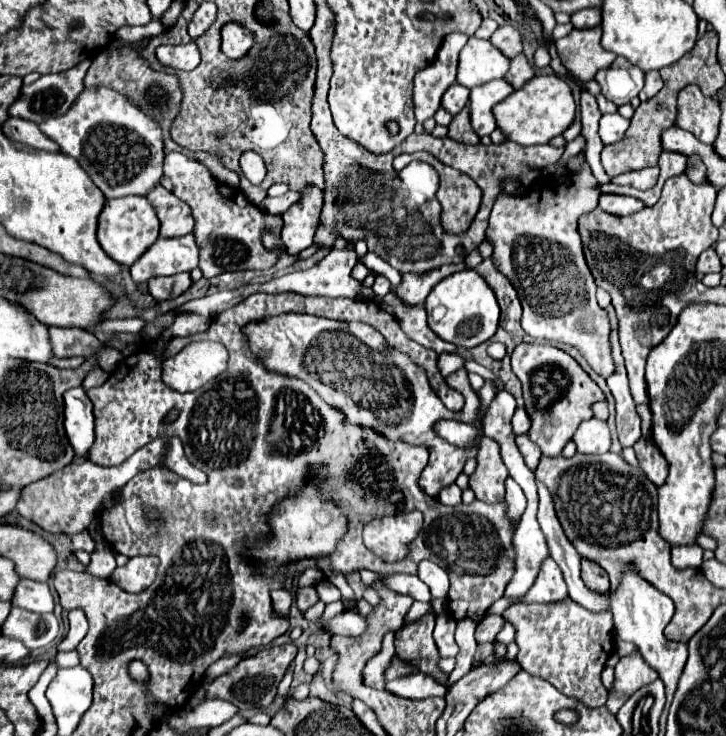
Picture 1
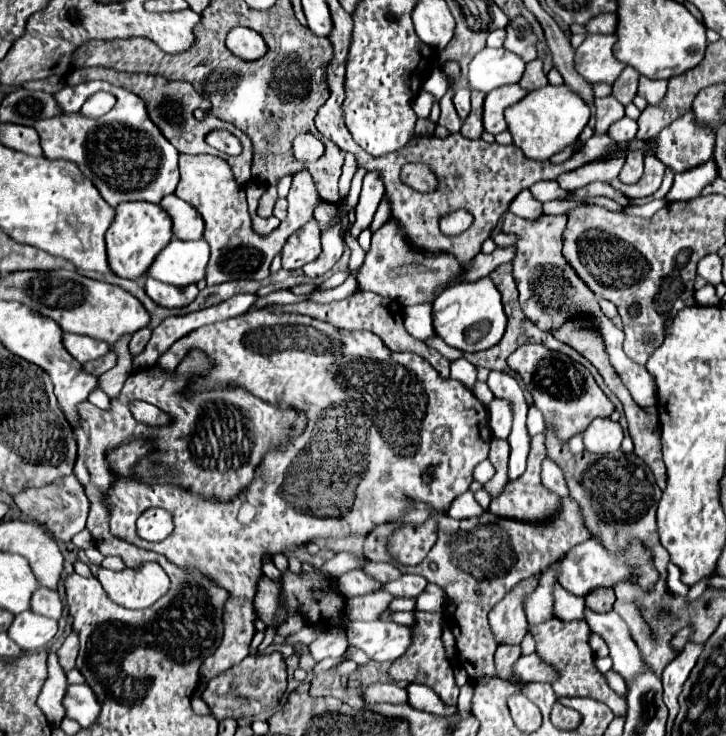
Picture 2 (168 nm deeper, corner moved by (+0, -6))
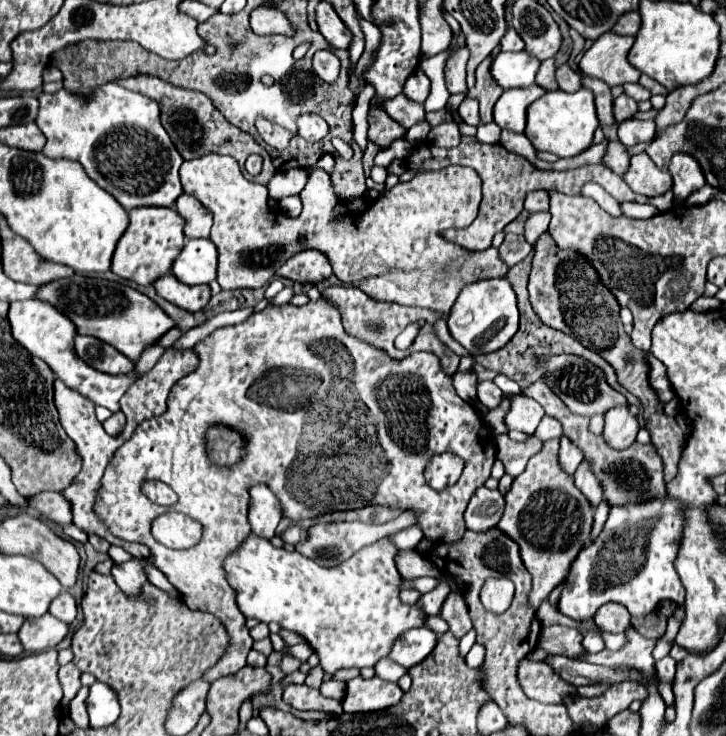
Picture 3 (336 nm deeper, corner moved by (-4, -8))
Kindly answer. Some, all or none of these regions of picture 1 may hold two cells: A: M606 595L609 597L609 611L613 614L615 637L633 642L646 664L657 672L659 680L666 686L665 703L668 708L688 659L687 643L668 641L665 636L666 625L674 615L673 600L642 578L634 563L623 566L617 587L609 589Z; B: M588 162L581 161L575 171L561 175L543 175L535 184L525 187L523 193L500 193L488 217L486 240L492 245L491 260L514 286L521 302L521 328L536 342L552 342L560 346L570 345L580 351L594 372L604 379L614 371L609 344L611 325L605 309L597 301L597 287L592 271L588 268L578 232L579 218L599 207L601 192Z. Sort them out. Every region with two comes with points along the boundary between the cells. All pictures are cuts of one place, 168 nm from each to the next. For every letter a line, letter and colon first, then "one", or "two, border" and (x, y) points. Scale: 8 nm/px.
A: one
B: one

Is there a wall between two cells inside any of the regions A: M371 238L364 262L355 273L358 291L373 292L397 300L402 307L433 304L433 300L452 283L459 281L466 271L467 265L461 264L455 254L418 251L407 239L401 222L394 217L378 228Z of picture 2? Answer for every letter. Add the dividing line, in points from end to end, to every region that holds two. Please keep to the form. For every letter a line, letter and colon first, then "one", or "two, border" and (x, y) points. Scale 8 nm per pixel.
A: one

